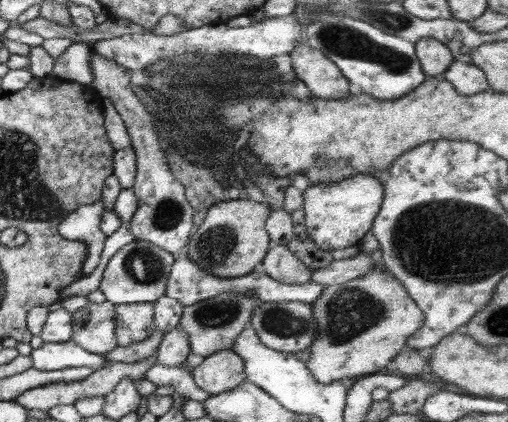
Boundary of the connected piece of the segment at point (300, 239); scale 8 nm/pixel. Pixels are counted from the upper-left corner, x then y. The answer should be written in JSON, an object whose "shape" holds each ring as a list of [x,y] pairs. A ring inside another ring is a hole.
{"shape":[[[303,208],[295,209],[291,215],[294,235],[291,241],[286,244],[287,248],[307,266],[309,270],[315,271],[331,263],[331,261],[333,261],[331,251],[321,250],[321,248],[317,246],[317,243],[307,235]]]}

